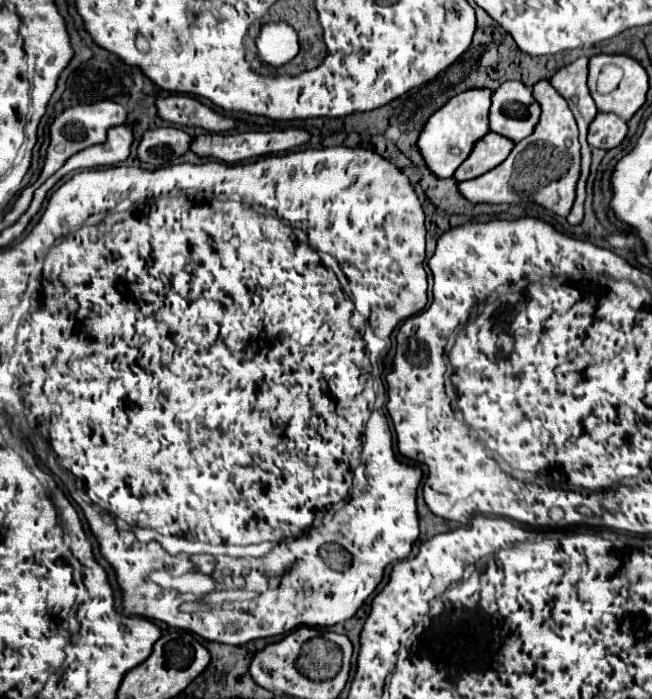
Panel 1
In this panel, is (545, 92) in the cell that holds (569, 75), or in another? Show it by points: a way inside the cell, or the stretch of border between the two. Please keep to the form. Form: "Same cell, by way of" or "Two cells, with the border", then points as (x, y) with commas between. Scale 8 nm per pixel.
Two cells, with the border (550, 80), (551, 85), (564, 97), (564, 100), (567, 100), (575, 116), (580, 143)

